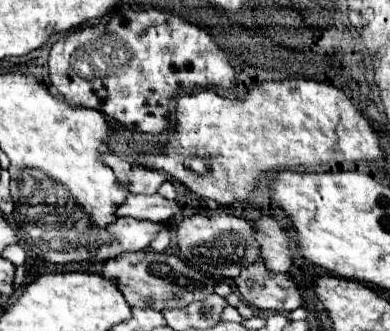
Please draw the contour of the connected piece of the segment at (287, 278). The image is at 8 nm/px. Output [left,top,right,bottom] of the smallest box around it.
[236,261,304,311]

